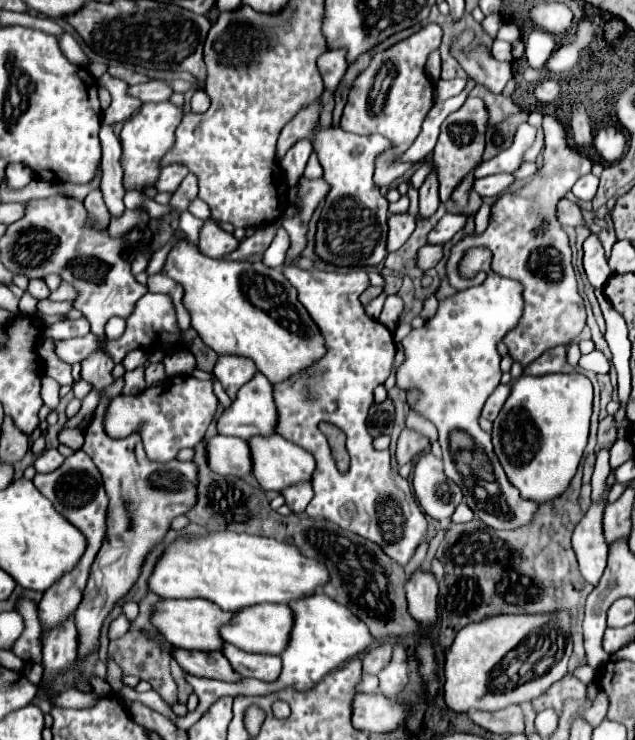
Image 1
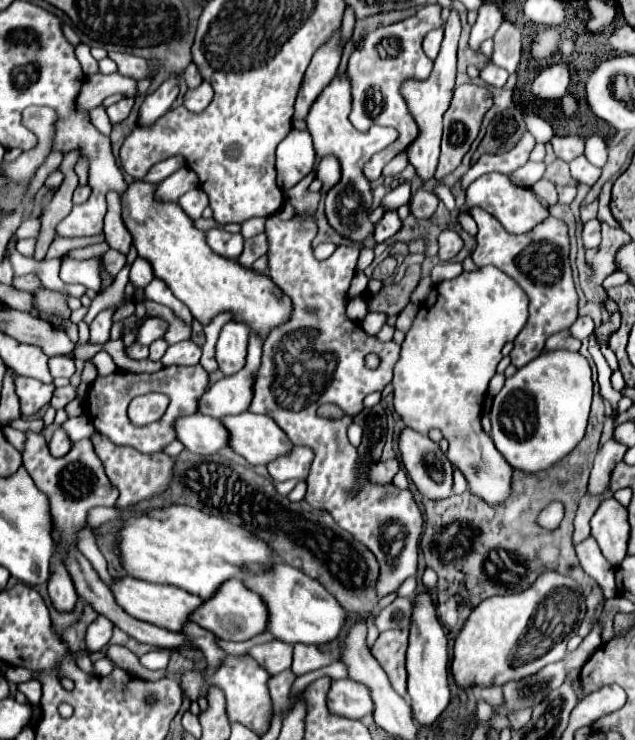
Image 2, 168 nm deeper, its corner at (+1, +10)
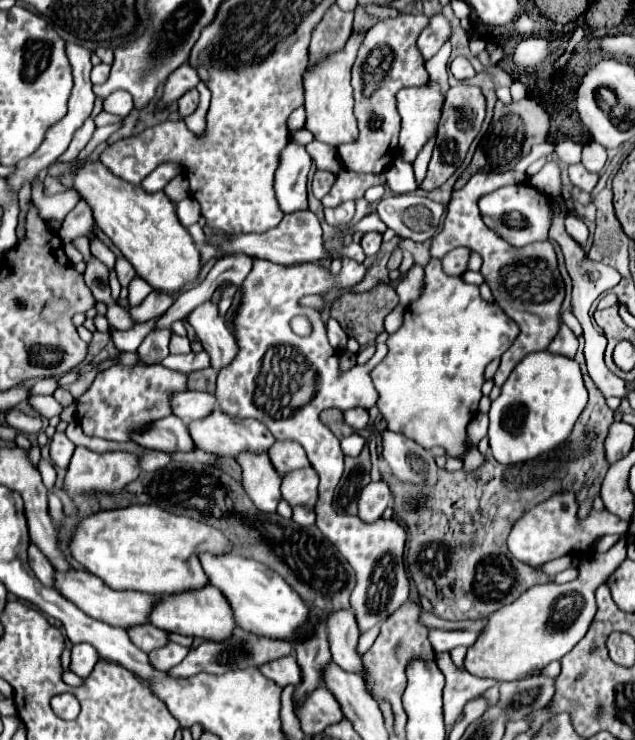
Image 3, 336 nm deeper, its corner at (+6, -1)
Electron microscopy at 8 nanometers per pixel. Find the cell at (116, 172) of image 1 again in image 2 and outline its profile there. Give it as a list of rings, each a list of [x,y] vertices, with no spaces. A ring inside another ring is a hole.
[[[108,192],[106,200],[108,200],[108,212],[104,218],[106,242],[110,244],[110,248],[116,248],[116,250],[128,254],[132,236],[126,230],[126,224],[122,220],[122,196],[120,196],[120,192]]]

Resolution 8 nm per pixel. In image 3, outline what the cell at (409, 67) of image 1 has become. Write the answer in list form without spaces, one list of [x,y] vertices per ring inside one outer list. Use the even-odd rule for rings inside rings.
[[[399,13],[393,19],[383,19],[373,25],[359,47],[357,61],[353,65],[353,89],[355,89],[355,117],[359,123],[359,137],[353,143],[337,149],[343,167],[357,173],[383,173],[385,167],[397,155],[397,137],[401,117],[397,113],[397,91],[405,87],[421,87],[429,83],[425,71],[425,59],[417,49],[417,37],[427,27],[429,19],[425,15]],[[365,69],[387,69],[379,81],[367,83]]]

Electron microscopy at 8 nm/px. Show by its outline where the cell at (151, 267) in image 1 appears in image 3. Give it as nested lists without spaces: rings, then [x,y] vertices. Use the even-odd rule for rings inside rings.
[[[135,277],[133,283],[129,285],[129,305],[131,305],[131,307],[139,305],[151,291],[153,291],[153,287],[151,287],[145,279]]]

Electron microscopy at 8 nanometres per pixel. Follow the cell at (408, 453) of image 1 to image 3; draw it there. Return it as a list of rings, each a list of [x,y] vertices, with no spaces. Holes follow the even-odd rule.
[[[385,481],[365,485],[359,497],[359,519],[365,523],[377,521],[387,509],[389,499],[391,499],[391,491]]]

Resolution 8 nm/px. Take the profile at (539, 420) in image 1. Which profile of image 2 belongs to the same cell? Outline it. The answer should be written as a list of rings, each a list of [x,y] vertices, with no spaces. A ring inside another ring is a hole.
[[[544,352],[506,378],[490,410],[490,436],[512,468],[528,474],[542,472],[568,456],[584,438],[590,402],[592,372],[588,360],[578,352]]]

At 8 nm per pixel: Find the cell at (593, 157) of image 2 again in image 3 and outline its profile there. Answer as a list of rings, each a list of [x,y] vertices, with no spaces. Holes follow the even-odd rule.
[[[591,141],[591,143],[587,143],[587,145],[583,147],[581,163],[583,163],[589,171],[599,173],[599,171],[603,169],[605,161],[607,161],[607,151],[605,151],[605,147],[603,147],[603,145],[599,145],[599,143]]]

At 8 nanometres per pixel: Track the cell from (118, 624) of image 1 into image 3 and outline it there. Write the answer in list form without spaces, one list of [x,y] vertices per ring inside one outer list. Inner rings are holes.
[[[87,643],[73,645],[69,669],[71,669],[75,675],[79,675],[81,679],[85,679],[85,677],[93,671],[93,667],[95,667],[97,661],[99,661],[99,655],[97,655],[97,651],[93,651],[93,647],[89,647]]]

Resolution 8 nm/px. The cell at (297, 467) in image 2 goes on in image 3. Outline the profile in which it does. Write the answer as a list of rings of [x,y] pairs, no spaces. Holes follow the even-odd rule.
[[[275,441],[273,447],[269,449],[269,457],[281,475],[285,475],[293,469],[309,467],[307,455],[297,441]]]

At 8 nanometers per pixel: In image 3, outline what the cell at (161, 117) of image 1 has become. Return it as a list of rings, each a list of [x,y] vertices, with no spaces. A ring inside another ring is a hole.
[[[183,63],[179,69],[173,71],[173,75],[169,75],[169,79],[165,83],[165,93],[163,93],[163,99],[161,99],[161,107],[165,107],[167,103],[177,101],[179,97],[183,97],[189,89],[197,87],[199,81],[201,79],[197,75],[197,69],[191,67],[189,63]]]

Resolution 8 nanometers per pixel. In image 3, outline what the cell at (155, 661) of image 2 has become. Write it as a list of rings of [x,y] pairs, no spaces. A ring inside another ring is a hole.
[[[169,643],[167,647],[159,647],[157,651],[151,651],[149,653],[149,659],[153,659],[153,665],[155,667],[161,667],[161,671],[169,671],[171,667],[179,665],[187,653],[191,651],[191,647],[183,647],[183,645],[177,645],[177,643]]]

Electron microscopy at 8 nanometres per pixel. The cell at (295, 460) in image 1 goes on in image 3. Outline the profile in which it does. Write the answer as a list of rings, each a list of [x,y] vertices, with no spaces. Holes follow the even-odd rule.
[[[215,409],[205,419],[191,421],[187,427],[189,427],[189,435],[191,435],[195,447],[199,447],[203,451],[213,451],[213,453],[217,453],[221,457],[229,457],[229,459],[235,459],[241,451],[267,451],[275,443],[275,437],[261,421],[235,419],[235,417],[225,415],[221,409]]]

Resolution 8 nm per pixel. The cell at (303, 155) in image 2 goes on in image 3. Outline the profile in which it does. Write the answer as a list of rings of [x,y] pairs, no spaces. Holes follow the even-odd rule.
[[[289,143],[281,153],[281,163],[275,175],[275,193],[285,213],[307,209],[307,173],[311,167],[309,153],[297,143]]]

